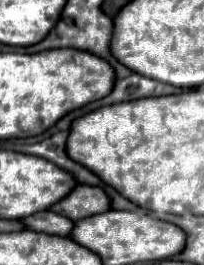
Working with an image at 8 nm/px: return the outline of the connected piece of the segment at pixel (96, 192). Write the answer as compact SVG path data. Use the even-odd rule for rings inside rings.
M78 185L78 189L74 189L68 197L58 201L50 209L54 213L80 221L80 219L86 219L98 213L106 213L112 207L110 207L110 197L106 195L104 189L90 187L90 185Z

